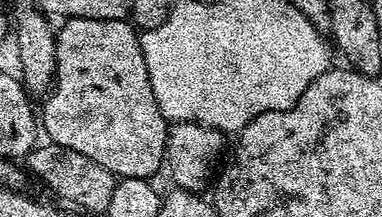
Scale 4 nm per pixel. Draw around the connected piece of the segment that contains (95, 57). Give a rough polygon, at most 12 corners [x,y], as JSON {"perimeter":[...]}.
{"perimeter":[[69,16],[42,132],[118,178],[170,122],[127,19]]}

